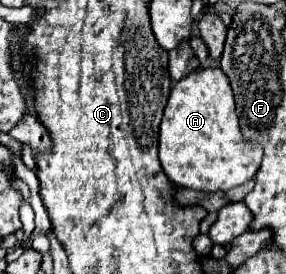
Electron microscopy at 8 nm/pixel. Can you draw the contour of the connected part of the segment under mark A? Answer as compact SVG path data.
M219 67L191 71L187 77L179 79L171 87L171 95L159 125L159 161L171 183L207 193L229 191L237 185L243 185L257 173L257 167L261 165L261 155L263 155L261 147L255 149L241 139L233 91L229 87L227 75Z

